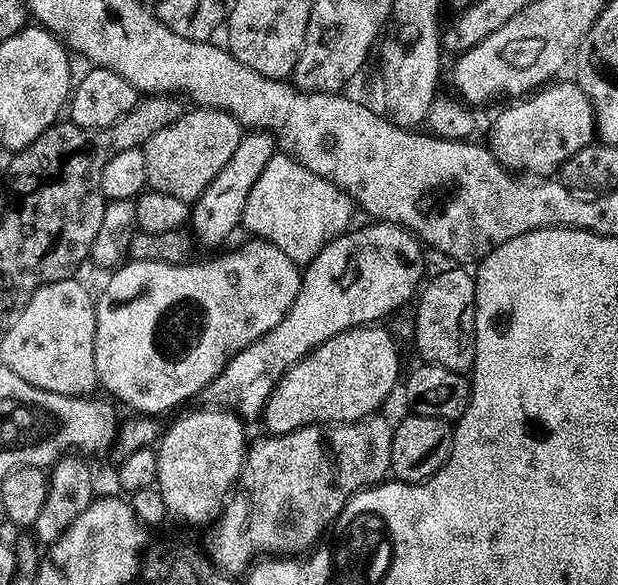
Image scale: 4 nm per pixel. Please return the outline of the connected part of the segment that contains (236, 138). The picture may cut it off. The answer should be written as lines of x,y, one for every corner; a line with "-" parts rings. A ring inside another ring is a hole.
199,108
185,111
145,143
142,151
147,187
165,196
185,194
194,202
232,160
243,137
243,126
227,112

